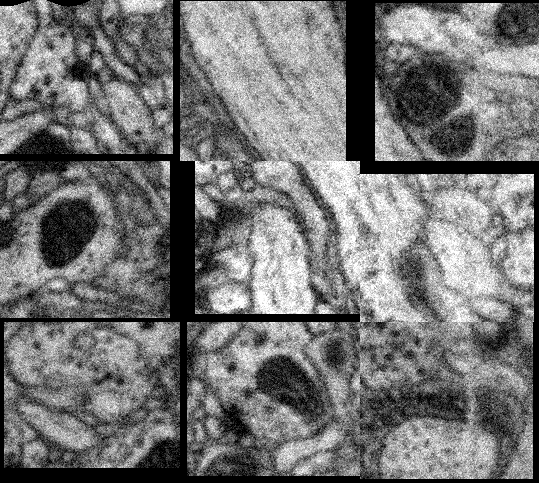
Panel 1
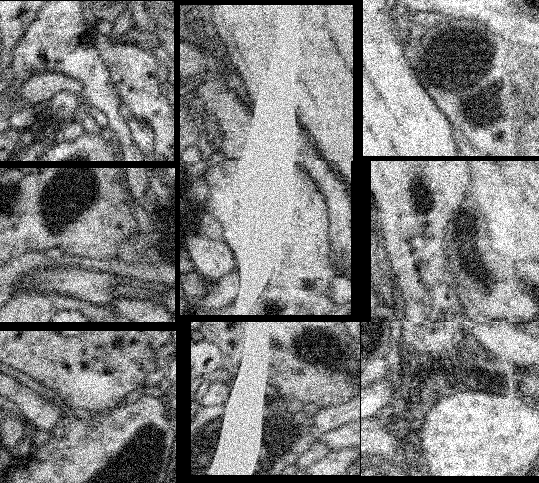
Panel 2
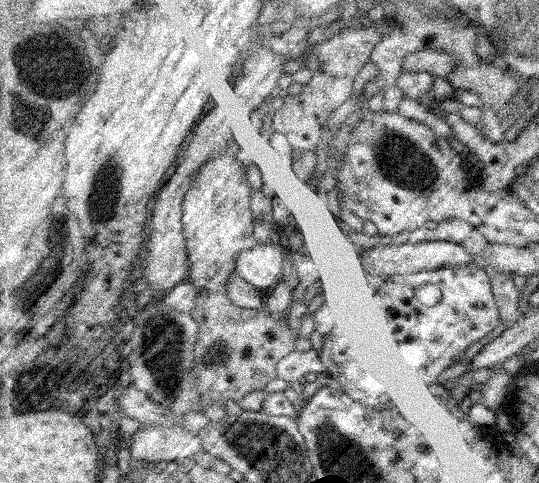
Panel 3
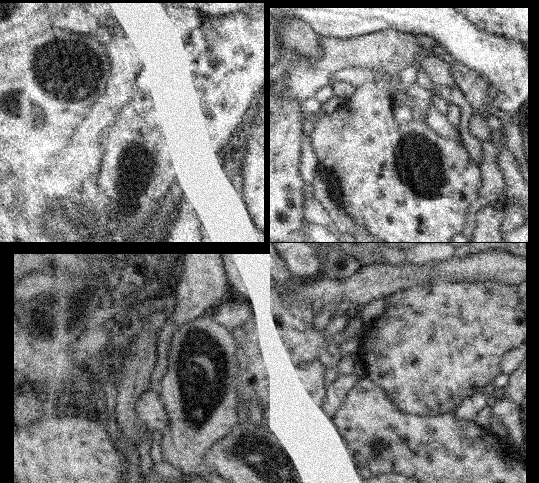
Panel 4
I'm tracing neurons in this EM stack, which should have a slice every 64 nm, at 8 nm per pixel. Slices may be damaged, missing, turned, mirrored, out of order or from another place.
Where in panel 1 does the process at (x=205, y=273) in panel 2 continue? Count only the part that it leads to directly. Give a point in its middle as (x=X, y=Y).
(x=226, y=300)

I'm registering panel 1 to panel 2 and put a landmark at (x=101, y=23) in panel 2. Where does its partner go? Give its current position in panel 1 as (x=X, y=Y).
(x=93, y=56)

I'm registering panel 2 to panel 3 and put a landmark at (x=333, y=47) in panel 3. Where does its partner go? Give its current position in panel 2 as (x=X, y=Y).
(x=143, y=60)

